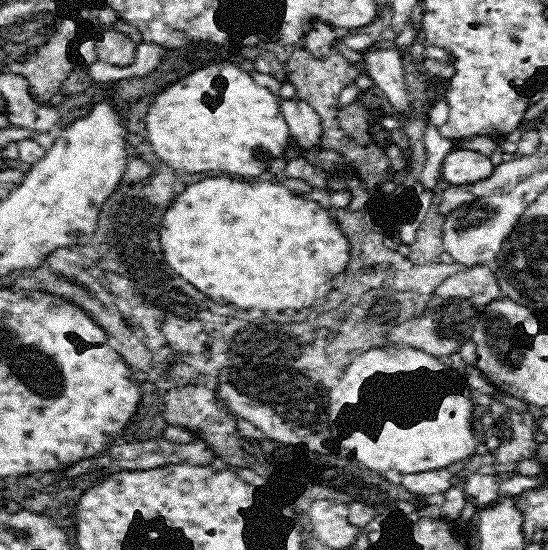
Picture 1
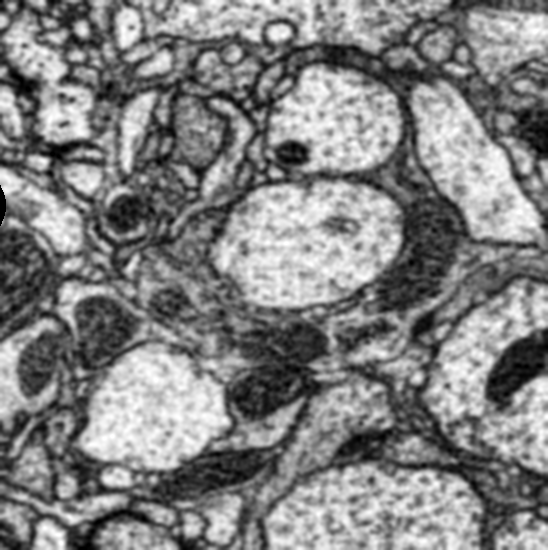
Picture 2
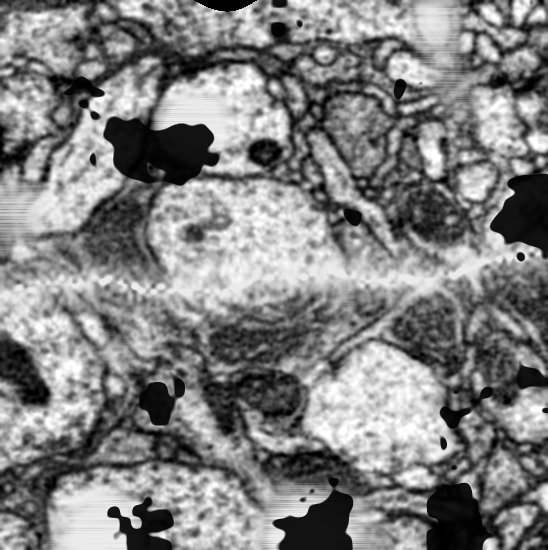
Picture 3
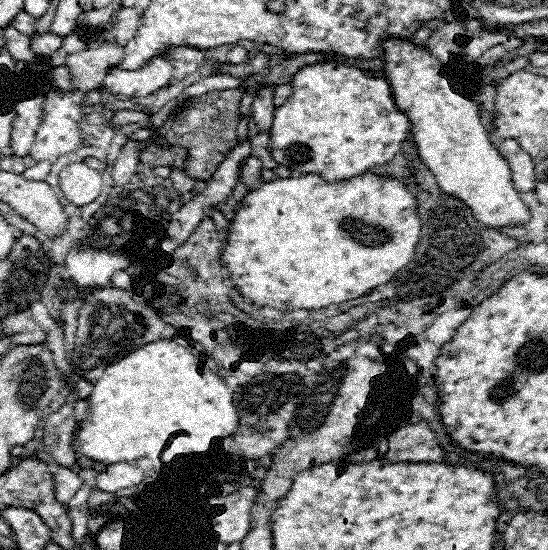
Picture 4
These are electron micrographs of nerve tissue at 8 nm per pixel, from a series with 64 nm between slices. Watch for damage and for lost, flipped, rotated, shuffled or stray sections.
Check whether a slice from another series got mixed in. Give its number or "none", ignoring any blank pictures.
none

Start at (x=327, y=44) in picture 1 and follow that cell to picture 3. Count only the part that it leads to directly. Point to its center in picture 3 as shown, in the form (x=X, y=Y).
(x=324, y=55)

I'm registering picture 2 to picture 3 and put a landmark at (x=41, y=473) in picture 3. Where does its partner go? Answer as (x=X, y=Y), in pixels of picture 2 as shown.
(x=495, y=472)

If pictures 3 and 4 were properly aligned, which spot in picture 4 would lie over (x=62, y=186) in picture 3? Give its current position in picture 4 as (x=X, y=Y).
(x=496, y=187)

